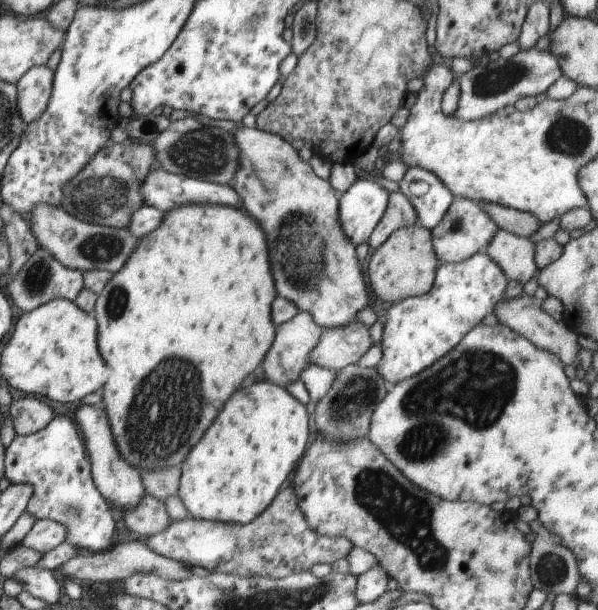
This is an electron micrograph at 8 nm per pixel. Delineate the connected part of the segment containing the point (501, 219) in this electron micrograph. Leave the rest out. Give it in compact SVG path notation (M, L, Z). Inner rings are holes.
M479 203L479 205L487 211L487 215L499 229L508 231L517 237L530 239L543 226L543 223L529 211L520 212L510 207L495 205L495 203Z

